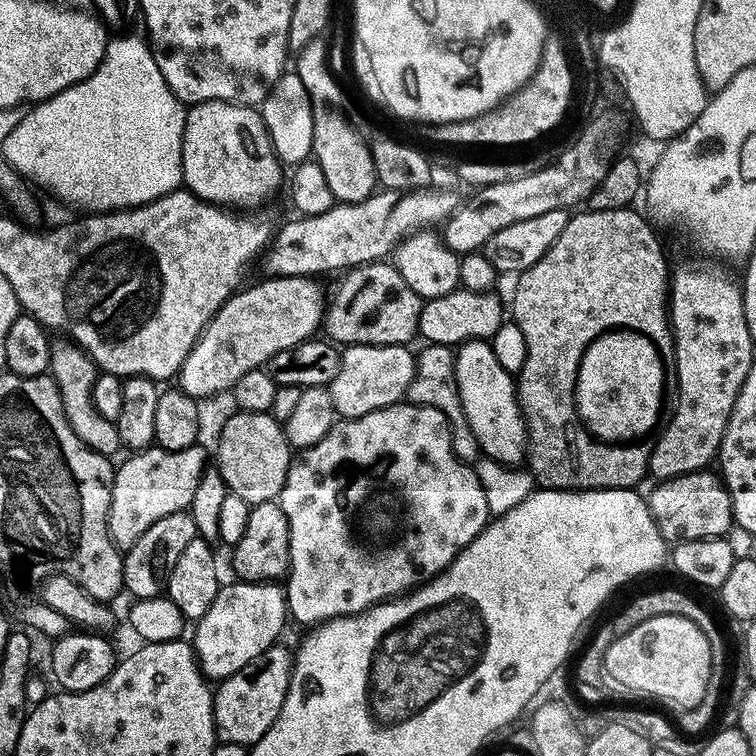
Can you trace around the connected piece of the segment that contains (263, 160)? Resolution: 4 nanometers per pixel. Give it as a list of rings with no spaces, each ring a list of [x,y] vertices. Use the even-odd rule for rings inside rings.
[[[211,100],[187,109],[182,170],[183,187],[207,204],[218,204],[228,210],[256,210],[279,190],[282,163],[255,107]]]

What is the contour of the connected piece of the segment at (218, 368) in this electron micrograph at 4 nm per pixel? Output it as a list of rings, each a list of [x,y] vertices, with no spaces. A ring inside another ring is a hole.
[[[274,276],[229,296],[196,339],[196,345],[181,366],[178,373],[180,391],[197,398],[227,392],[246,370],[267,365],[268,359],[278,354],[278,350],[313,339],[321,331],[326,307],[326,292],[316,283],[310,276]]]

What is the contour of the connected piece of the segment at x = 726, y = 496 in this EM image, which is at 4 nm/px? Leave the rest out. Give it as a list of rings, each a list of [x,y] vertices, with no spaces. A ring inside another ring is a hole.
[[[701,470],[690,474],[682,474],[669,480],[661,480],[655,486],[657,488],[652,493],[647,493],[646,499],[650,514],[658,526],[658,530],[664,535],[665,541],[708,540],[711,536],[724,538],[729,535],[728,531],[733,531],[734,521],[730,494],[724,487],[723,479],[715,471]]]

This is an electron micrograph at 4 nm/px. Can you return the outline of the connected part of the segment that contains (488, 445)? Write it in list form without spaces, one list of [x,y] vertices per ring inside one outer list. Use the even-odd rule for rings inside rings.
[[[467,340],[455,349],[455,354],[456,389],[462,410],[466,410],[466,422],[470,422],[470,430],[474,430],[481,453],[490,460],[519,465],[526,456],[528,425],[524,422],[524,412],[516,396],[513,373],[502,370],[498,358],[494,358],[491,343],[486,340]]]

